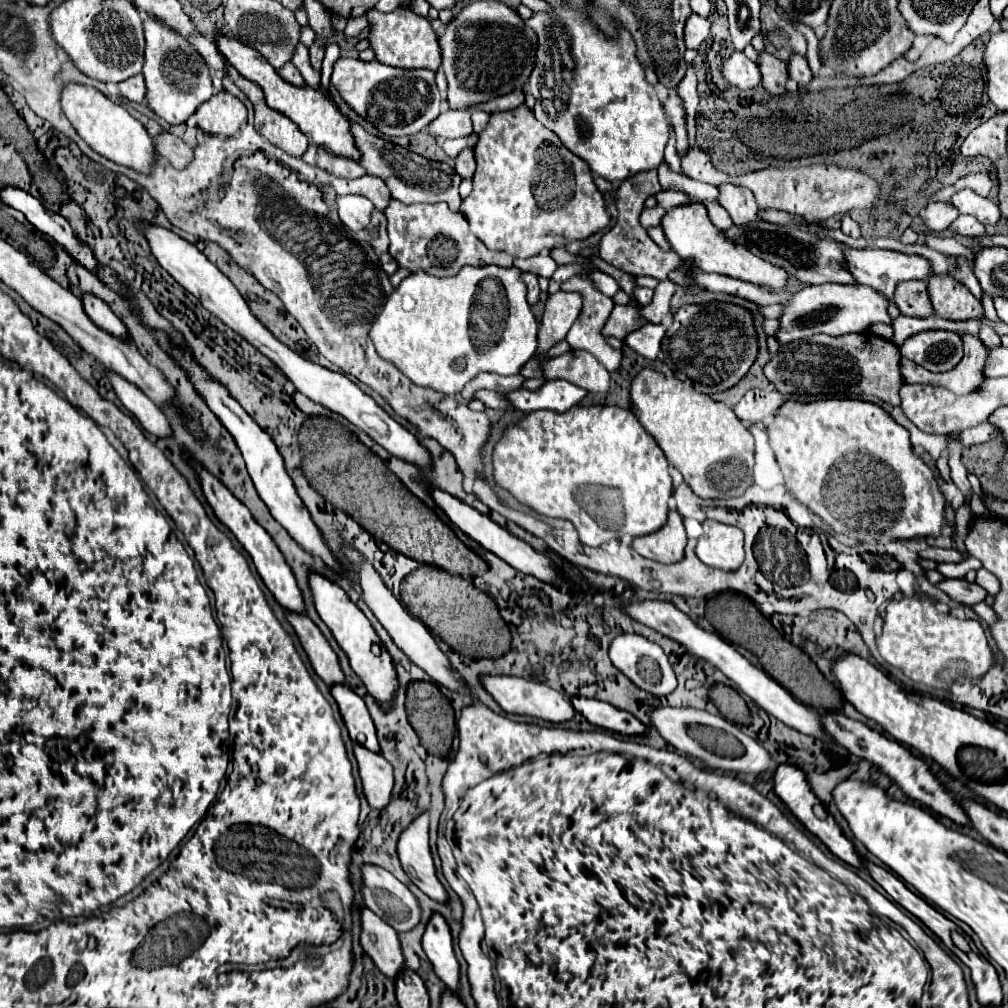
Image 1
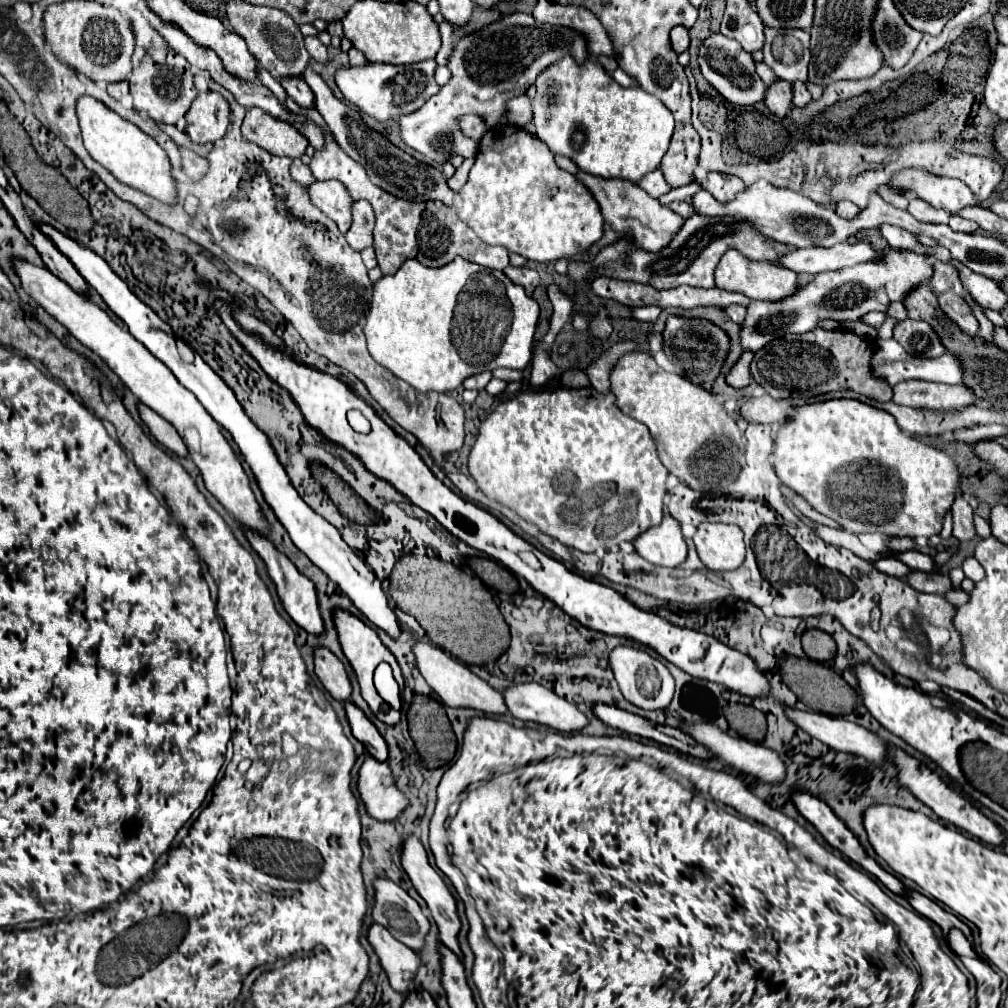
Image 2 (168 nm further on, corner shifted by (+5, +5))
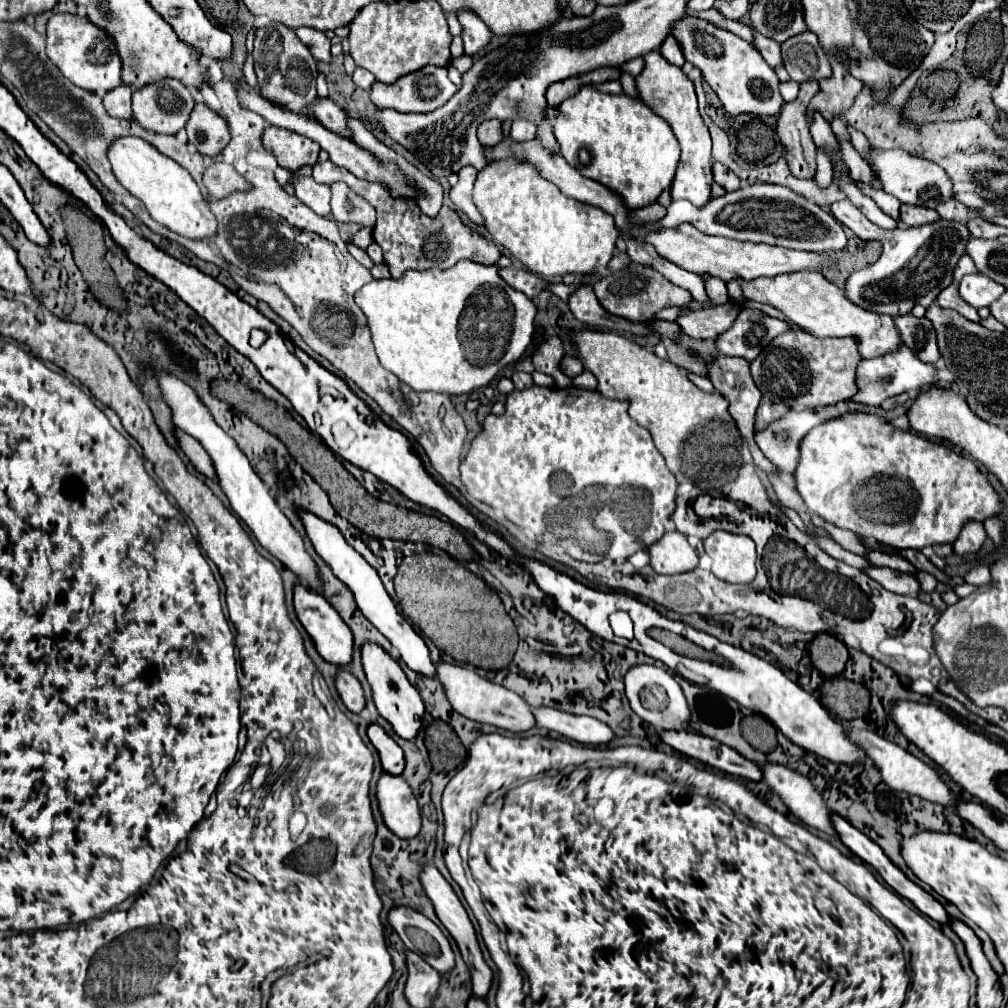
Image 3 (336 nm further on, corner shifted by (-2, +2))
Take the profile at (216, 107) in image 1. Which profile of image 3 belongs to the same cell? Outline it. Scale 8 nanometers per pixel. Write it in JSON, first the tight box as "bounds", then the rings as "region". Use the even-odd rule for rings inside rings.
{"bounds":[185,103,231,157],"region":[[[203,103],[195,105],[185,129],[187,129],[189,145],[199,153],[211,157],[219,155],[231,139],[227,123]]]}

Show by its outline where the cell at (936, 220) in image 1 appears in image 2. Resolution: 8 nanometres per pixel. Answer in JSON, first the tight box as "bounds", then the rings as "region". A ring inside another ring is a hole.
{"bounds":[908,198,948,224],"region":[[[912,198],[908,212],[920,220],[920,222],[930,222],[930,224],[948,224],[948,212],[940,212],[936,208],[930,208],[928,202],[920,200],[920,198]]]}

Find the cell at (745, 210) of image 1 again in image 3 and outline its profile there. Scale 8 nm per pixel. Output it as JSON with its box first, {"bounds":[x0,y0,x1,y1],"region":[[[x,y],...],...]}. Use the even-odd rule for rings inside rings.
{"bounds":[713,163,739,191],"region":[[[713,163],[713,175],[715,175],[715,183],[719,183],[723,189],[727,189],[727,191],[739,189],[739,177],[725,165]]]}

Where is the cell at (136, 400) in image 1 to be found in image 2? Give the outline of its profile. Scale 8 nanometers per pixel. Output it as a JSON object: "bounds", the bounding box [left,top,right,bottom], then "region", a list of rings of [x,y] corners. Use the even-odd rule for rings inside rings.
{"bounds":[136,402,188,456],"region":[[[140,402],[136,404],[136,410],[138,410],[142,422],[148,426],[150,434],[152,434],[162,446],[166,446],[168,450],[172,450],[172,452],[178,454],[178,456],[188,456],[188,450],[184,448],[184,442],[180,440],[180,434],[176,432],[176,428],[174,428],[172,424],[168,424],[168,422],[166,422],[162,416],[158,416],[152,408],[148,408],[148,406],[140,404]]]}

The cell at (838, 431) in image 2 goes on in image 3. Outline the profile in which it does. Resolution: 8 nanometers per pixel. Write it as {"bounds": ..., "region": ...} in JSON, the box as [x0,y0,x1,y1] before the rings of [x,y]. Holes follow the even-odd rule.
{"bounds":[795,413,1003,549],"region":[[[845,413],[815,427],[803,439],[795,479],[797,491],[809,511],[835,527],[895,549],[923,549],[935,543],[953,543],[967,521],[985,521],[1003,511],[999,493],[971,459],[957,455],[947,445],[937,445],[911,431],[895,429],[883,417],[869,413]]]}

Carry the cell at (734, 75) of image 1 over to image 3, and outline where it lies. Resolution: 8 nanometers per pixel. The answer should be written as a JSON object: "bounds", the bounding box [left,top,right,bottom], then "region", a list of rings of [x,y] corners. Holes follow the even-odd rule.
{"bounds":[669,15,785,117],"region":[[[691,15],[677,19],[669,33],[677,39],[685,55],[685,61],[693,63],[701,71],[703,79],[717,93],[719,101],[723,103],[723,109],[731,117],[741,113],[751,113],[759,117],[765,117],[765,115],[777,117],[781,113],[781,107],[785,101],[779,93],[779,77],[765,63],[761,53],[755,47],[751,47],[747,41],[743,41],[741,37],[737,37],[727,29],[713,25],[711,21],[697,19]],[[753,81],[755,81],[755,93],[751,91]]]}

